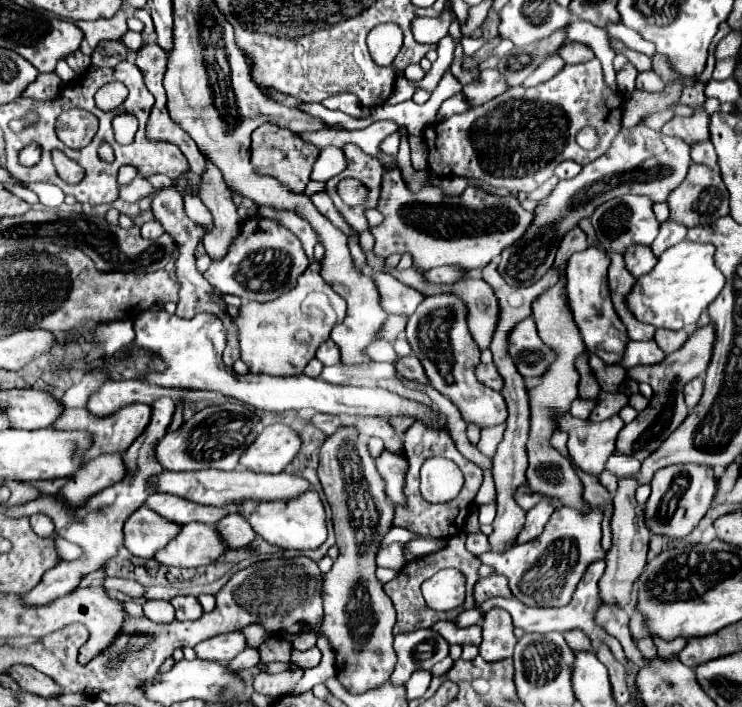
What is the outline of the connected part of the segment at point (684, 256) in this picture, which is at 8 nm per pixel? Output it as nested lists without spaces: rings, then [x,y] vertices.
[[[684,240],[672,248],[668,248],[660,258],[652,274],[640,278],[632,294],[628,296],[628,306],[640,322],[652,324],[656,328],[690,328],[698,322],[702,310],[708,308],[710,302],[724,288],[724,274],[716,268],[714,262],[716,248],[712,244],[698,244]]]

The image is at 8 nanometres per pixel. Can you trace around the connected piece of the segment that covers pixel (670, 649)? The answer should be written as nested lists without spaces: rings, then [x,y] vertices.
[[[652,638],[656,648],[658,648],[658,656],[660,660],[672,660],[672,656],[678,656],[678,652],[686,646],[686,638],[676,638],[672,642],[664,642],[660,638]]]

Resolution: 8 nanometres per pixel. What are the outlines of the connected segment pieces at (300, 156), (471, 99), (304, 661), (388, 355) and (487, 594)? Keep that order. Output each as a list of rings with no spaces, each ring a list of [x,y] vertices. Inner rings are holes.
[[[262,124],[251,134],[251,159],[254,172],[256,174],[268,174],[268,176],[276,178],[280,184],[284,184],[286,188],[290,188],[292,192],[302,194],[304,186],[310,180],[312,164],[318,156],[318,150],[314,149],[311,154],[308,152],[308,146],[310,144],[302,142],[296,134],[292,134],[286,128],[280,128],[276,124]]]
[[[480,70],[476,80],[462,88],[462,94],[464,94],[468,106],[476,108],[476,106],[482,106],[484,102],[496,98],[504,90],[508,90],[508,86],[504,86],[504,78],[500,78],[498,70]]]
[[[314,646],[314,648],[310,648],[310,650],[306,650],[306,652],[300,652],[300,650],[292,648],[290,662],[300,664],[302,668],[314,668],[314,666],[318,666],[318,664],[320,664],[320,658],[322,658],[322,654],[320,654],[320,650],[318,650],[316,646]]]
[[[378,340],[378,342],[370,344],[364,352],[368,356],[372,356],[372,360],[378,360],[378,362],[392,362],[392,358],[396,358],[396,352],[392,350],[392,344],[388,344],[386,340]]]
[[[486,576],[480,578],[474,586],[474,600],[476,604],[494,598],[494,596],[504,596],[504,598],[512,598],[512,592],[508,590],[508,580],[504,576]]]

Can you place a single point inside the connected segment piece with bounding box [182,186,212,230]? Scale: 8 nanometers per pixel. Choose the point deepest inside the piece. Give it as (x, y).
(195, 209)

